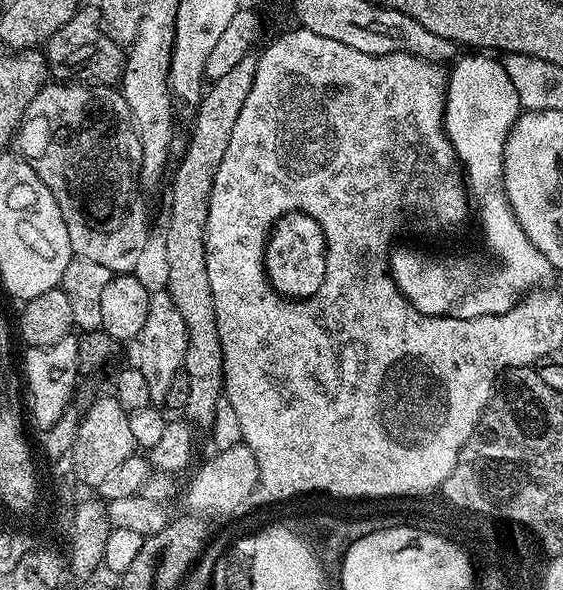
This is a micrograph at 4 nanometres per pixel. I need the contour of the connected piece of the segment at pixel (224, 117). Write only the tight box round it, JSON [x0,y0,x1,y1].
[163,54,258,425]

